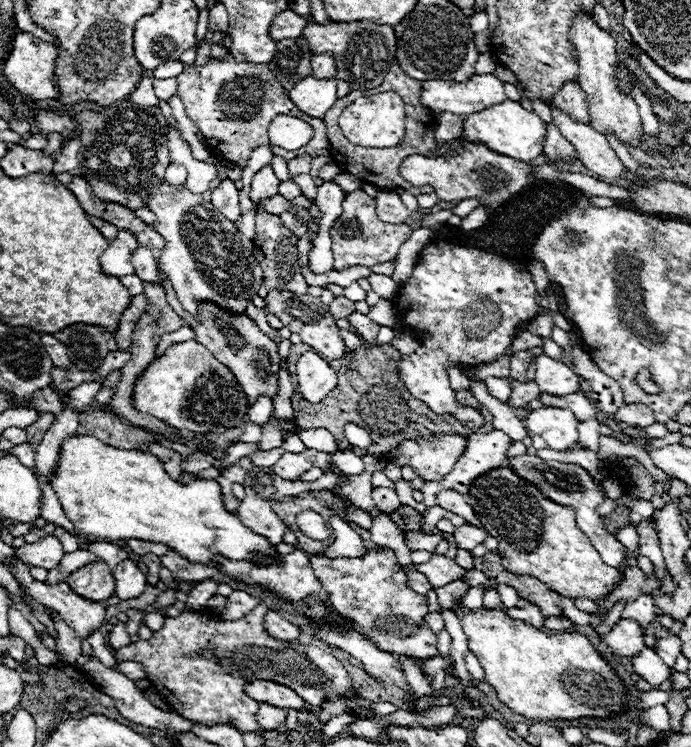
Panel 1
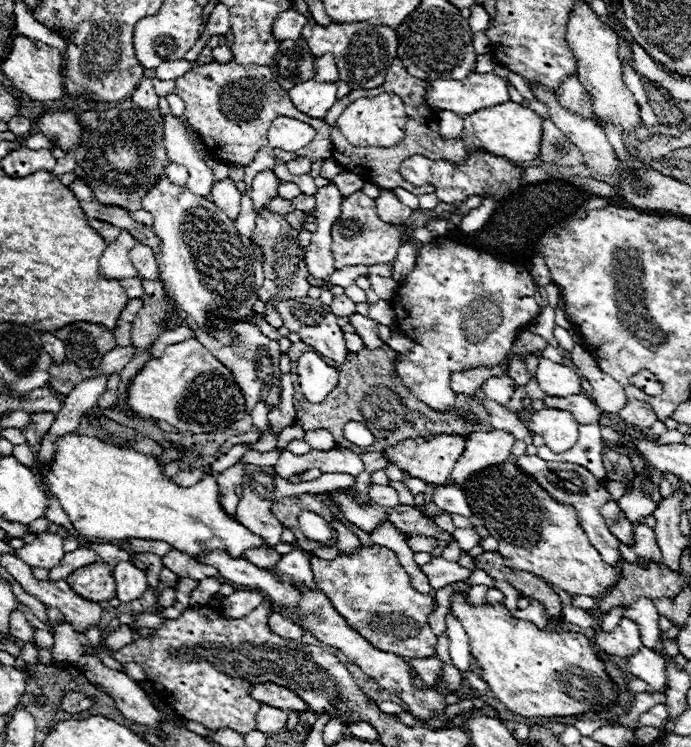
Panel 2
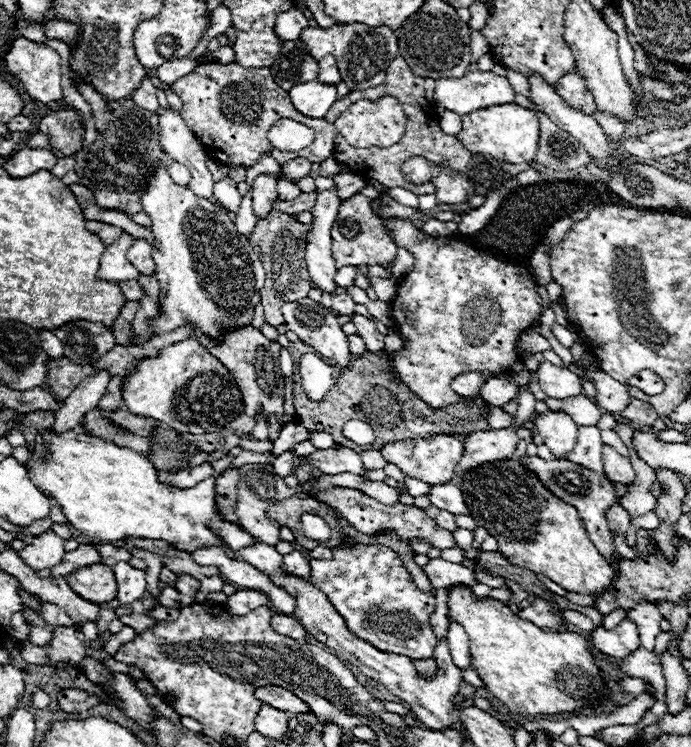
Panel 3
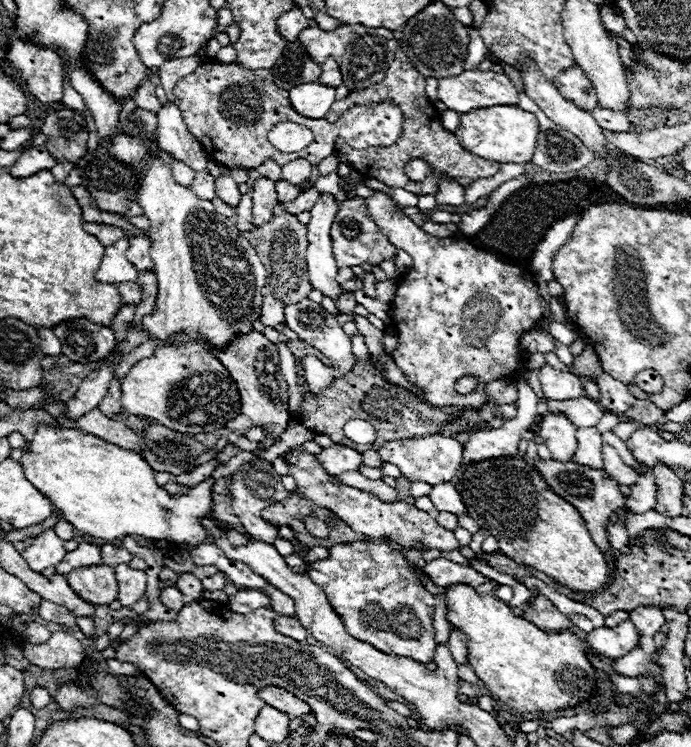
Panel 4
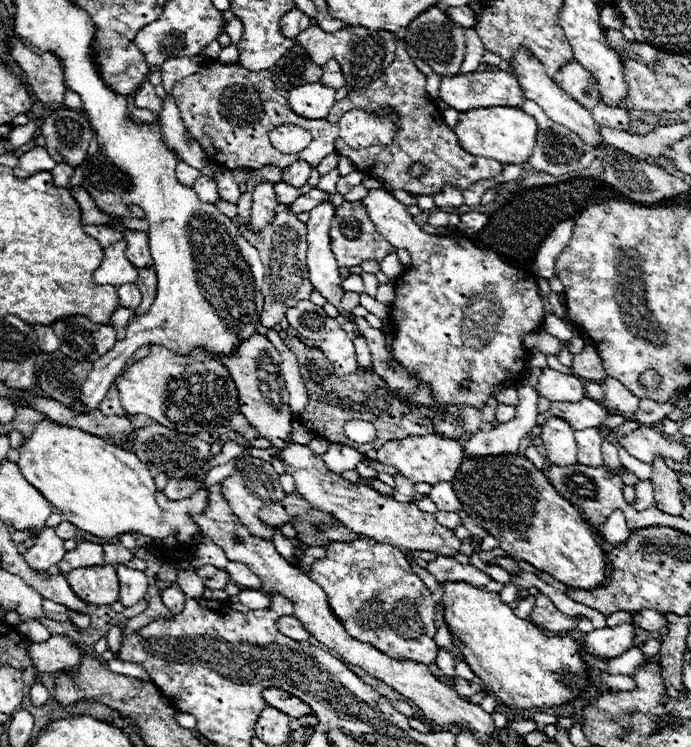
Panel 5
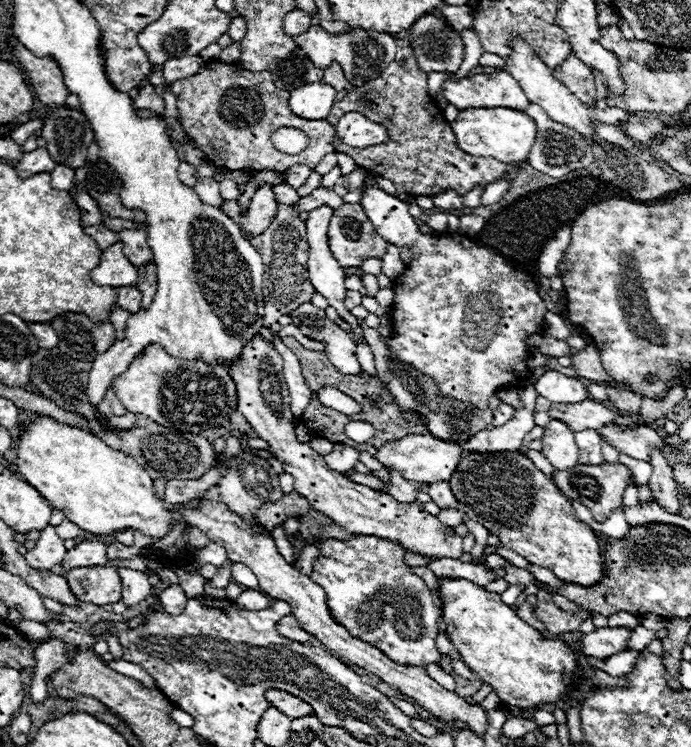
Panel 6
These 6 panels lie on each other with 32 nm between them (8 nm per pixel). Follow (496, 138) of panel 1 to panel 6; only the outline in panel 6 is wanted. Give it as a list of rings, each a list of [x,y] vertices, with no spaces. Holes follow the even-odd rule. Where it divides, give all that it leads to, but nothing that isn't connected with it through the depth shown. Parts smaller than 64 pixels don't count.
[[[466,108],[460,110],[452,122],[452,132],[456,136],[456,146],[470,156],[496,158],[506,164],[524,162],[536,140],[534,120],[518,110],[510,108]]]

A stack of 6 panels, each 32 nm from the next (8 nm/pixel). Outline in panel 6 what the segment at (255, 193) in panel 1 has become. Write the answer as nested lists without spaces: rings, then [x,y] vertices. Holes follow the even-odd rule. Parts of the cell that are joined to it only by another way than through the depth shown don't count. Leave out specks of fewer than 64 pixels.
[[[272,186],[258,188],[246,208],[246,214],[240,216],[240,228],[244,232],[248,232],[250,236],[260,236],[274,220],[276,206],[278,206],[278,202],[274,198]]]

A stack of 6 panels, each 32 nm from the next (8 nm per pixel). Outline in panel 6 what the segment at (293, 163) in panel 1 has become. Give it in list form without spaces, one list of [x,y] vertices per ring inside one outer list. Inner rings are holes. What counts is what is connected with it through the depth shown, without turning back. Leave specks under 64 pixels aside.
[[[296,164],[284,174],[284,182],[294,188],[299,188],[306,182],[310,174],[311,170],[306,165]]]

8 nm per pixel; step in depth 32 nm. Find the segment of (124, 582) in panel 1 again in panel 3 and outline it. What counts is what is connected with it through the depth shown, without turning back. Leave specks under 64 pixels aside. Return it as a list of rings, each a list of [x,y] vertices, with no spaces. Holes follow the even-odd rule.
[[[118,562],[114,566],[114,576],[118,582],[118,600],[128,606],[140,600],[146,592],[146,574],[144,570],[136,570],[126,562]]]

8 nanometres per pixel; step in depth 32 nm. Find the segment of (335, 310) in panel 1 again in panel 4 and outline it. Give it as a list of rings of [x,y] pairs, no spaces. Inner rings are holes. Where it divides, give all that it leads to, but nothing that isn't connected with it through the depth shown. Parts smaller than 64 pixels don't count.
[[[344,292],[344,294],[338,298],[336,308],[338,308],[338,312],[340,312],[340,314],[352,314],[356,304],[358,304],[358,302],[356,302],[354,294],[352,294],[352,292]]]

